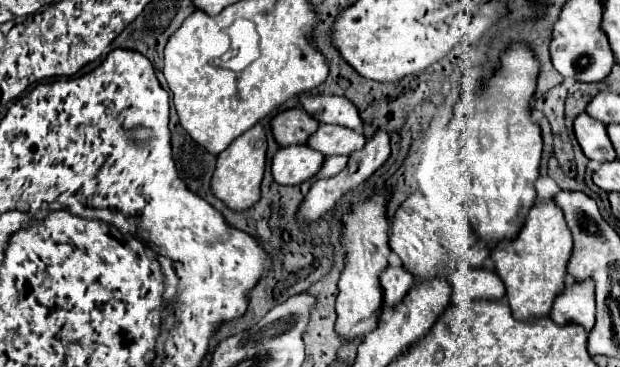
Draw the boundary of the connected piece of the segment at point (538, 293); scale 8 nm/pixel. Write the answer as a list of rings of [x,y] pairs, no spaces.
[[[535,201],[527,215],[527,221],[513,241],[503,247],[493,247],[491,259],[495,263],[495,273],[505,283],[505,297],[515,319],[541,319],[553,309],[553,299],[565,289],[567,261],[571,257],[571,233],[563,219],[561,209],[553,201]]]

